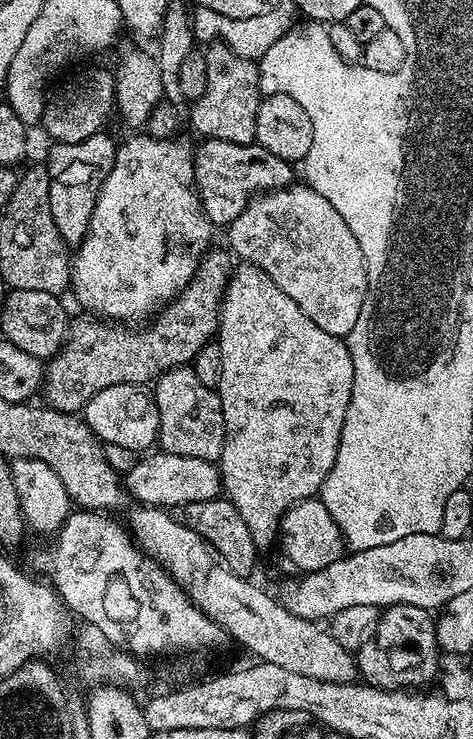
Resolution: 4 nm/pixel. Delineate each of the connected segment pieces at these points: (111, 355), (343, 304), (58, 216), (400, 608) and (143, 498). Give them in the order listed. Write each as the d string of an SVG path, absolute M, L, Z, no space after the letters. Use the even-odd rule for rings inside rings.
M205 252L192 281L151 322L145 323L141 332L131 332L128 329L131 327L115 326L100 318L84 318L88 320L77 324L75 321L68 329L64 345L47 361L44 370L42 396L48 399L45 400L47 407L80 414L90 398L98 390L106 390L106 386L148 386L170 370L191 365L192 359L211 340L213 343L220 327L220 307L234 267L233 257L224 252Z
M296 182L289 187L278 188L275 192L265 192L257 196L255 200L251 200L246 206L246 210L242 210L242 214L238 214L238 218L234 218L234 222L227 225L226 232L228 232L229 244L227 247L237 257L240 255L239 259L243 263L258 266L266 274L270 274L270 278L274 278L278 290L283 290L288 297L294 298L294 302L298 302L298 306L302 306L302 314L306 314L306 318L310 318L310 322L314 322L314 326L326 330L326 334L334 334L341 338L348 337L350 330L354 330L354 322L358 322L358 314L362 314L362 302L366 302L368 293L366 258L362 254L362 246L358 246L358 238L354 238L354 234L350 234L350 226L344 221L342 214L338 214L338 210L334 210L334 206L330 206L330 202L322 194L318 194L318 190L308 187L307 183Z
M98 131L83 142L53 143L48 152L46 167L50 174L50 214L54 214L58 234L62 234L64 243L69 246L79 246L83 242L98 194L114 166L118 144L106 133Z
M389 604L381 611L372 636L354 655L365 685L393 690L420 690L431 685L437 679L436 667L442 659L433 613L422 606Z
M153 451L140 460L128 476L123 477L122 483L131 499L137 505L165 510L178 510L190 502L206 502L215 500L221 495L219 467L213 461L202 458L182 458L182 454Z

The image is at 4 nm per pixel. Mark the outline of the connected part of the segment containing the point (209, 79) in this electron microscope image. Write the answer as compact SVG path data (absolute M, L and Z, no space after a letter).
M212 42L204 52L206 60L206 90L192 105L192 128L197 137L205 140L250 144L256 139L255 122L258 119L260 69L253 61L240 56L225 44Z

